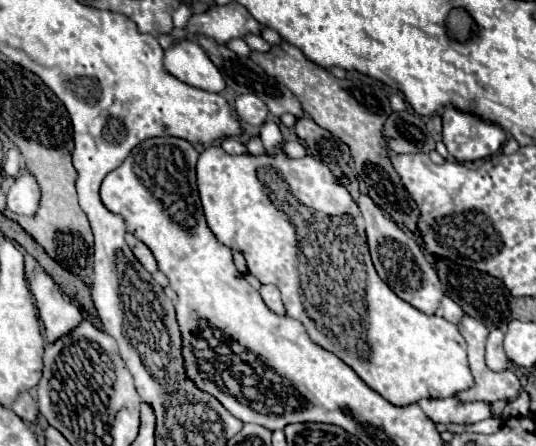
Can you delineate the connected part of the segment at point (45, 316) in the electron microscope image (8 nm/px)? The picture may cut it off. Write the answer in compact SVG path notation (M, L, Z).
M35 272L29 288L37 300L39 318L45 324L45 334L51 344L59 340L59 336L67 336L71 328L79 326L79 320L83 320L81 308L61 292L49 274Z

